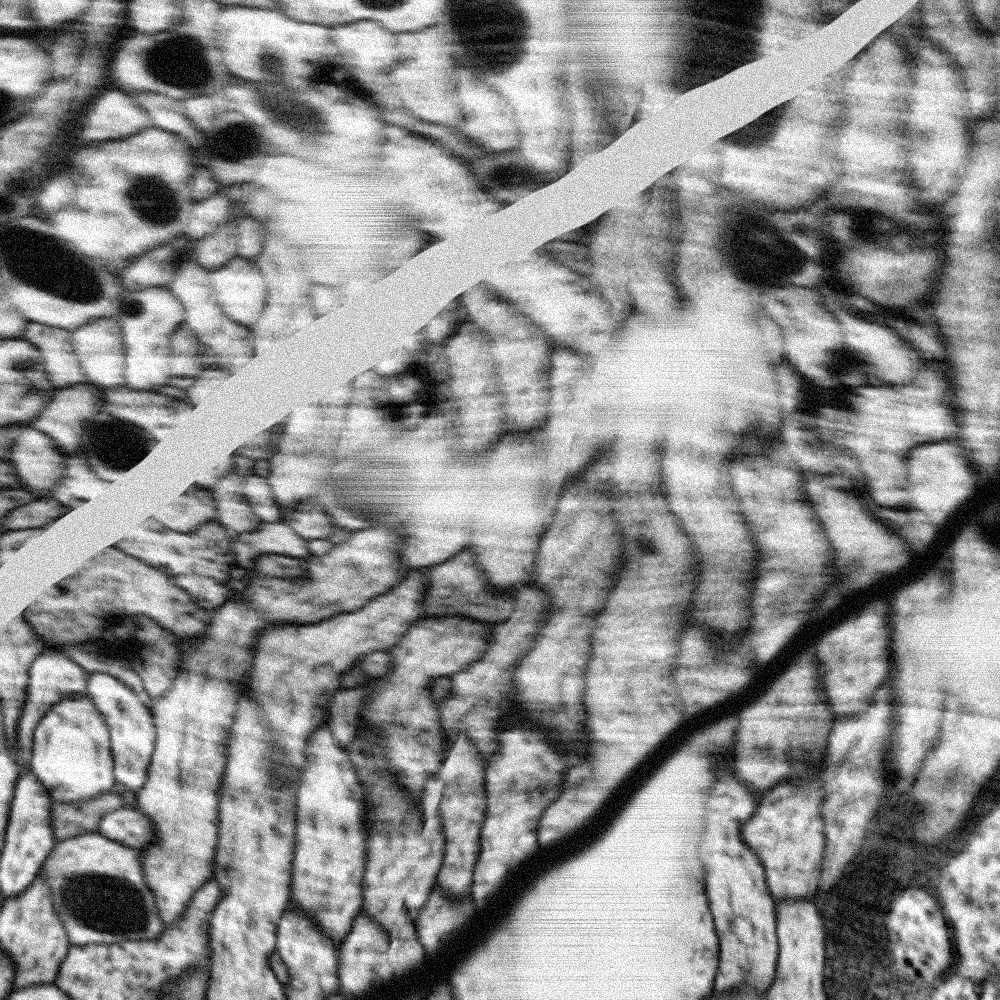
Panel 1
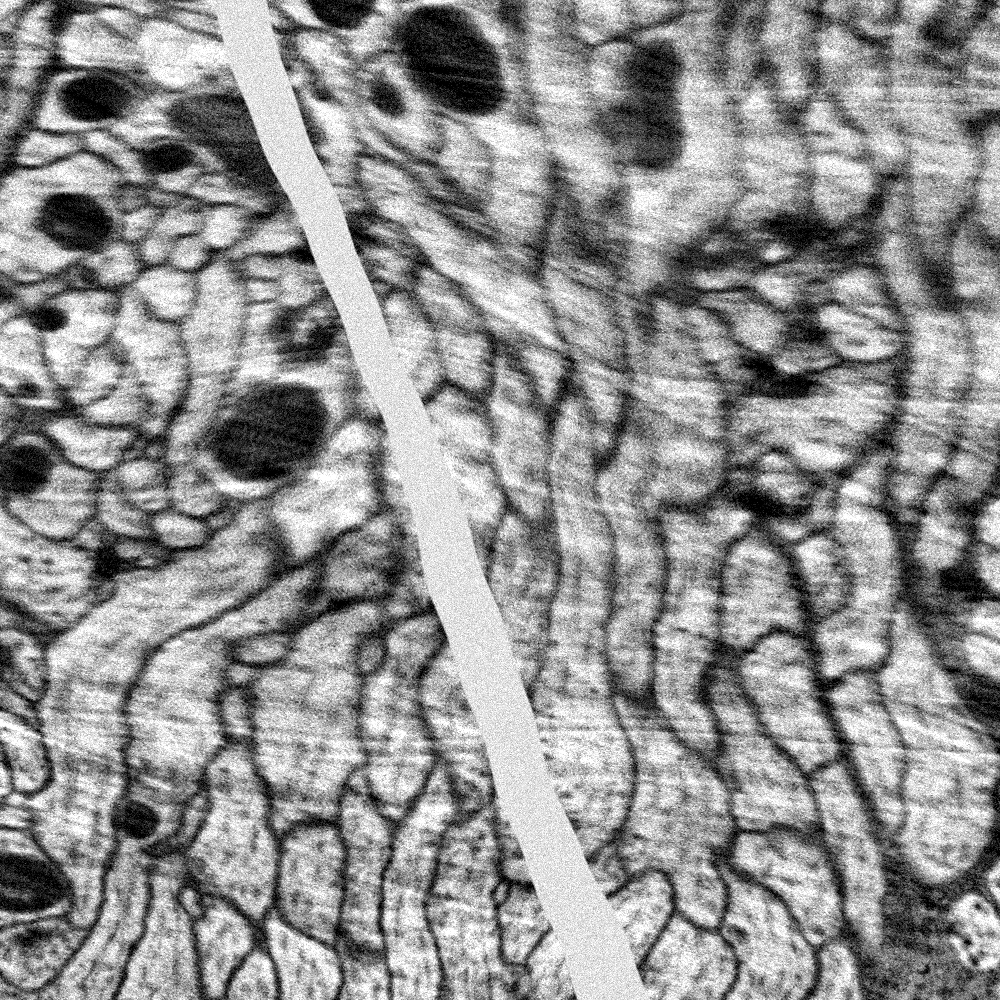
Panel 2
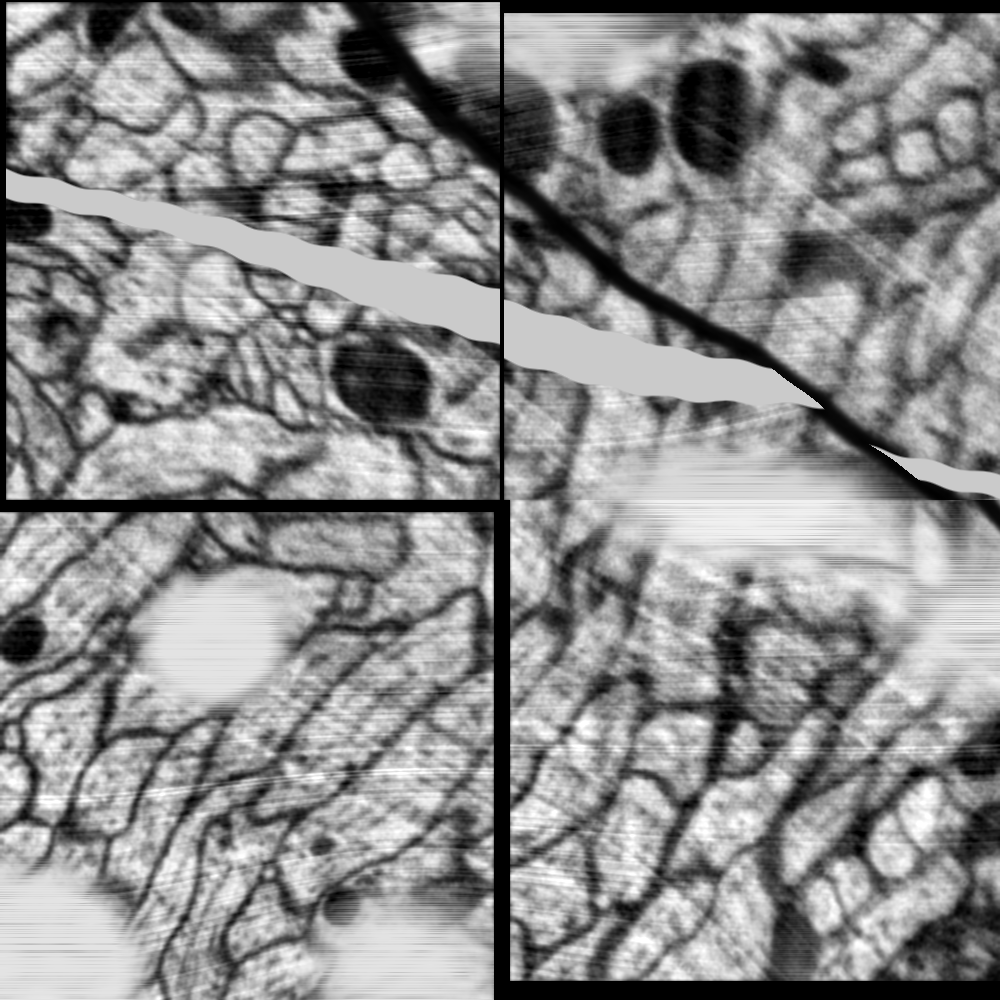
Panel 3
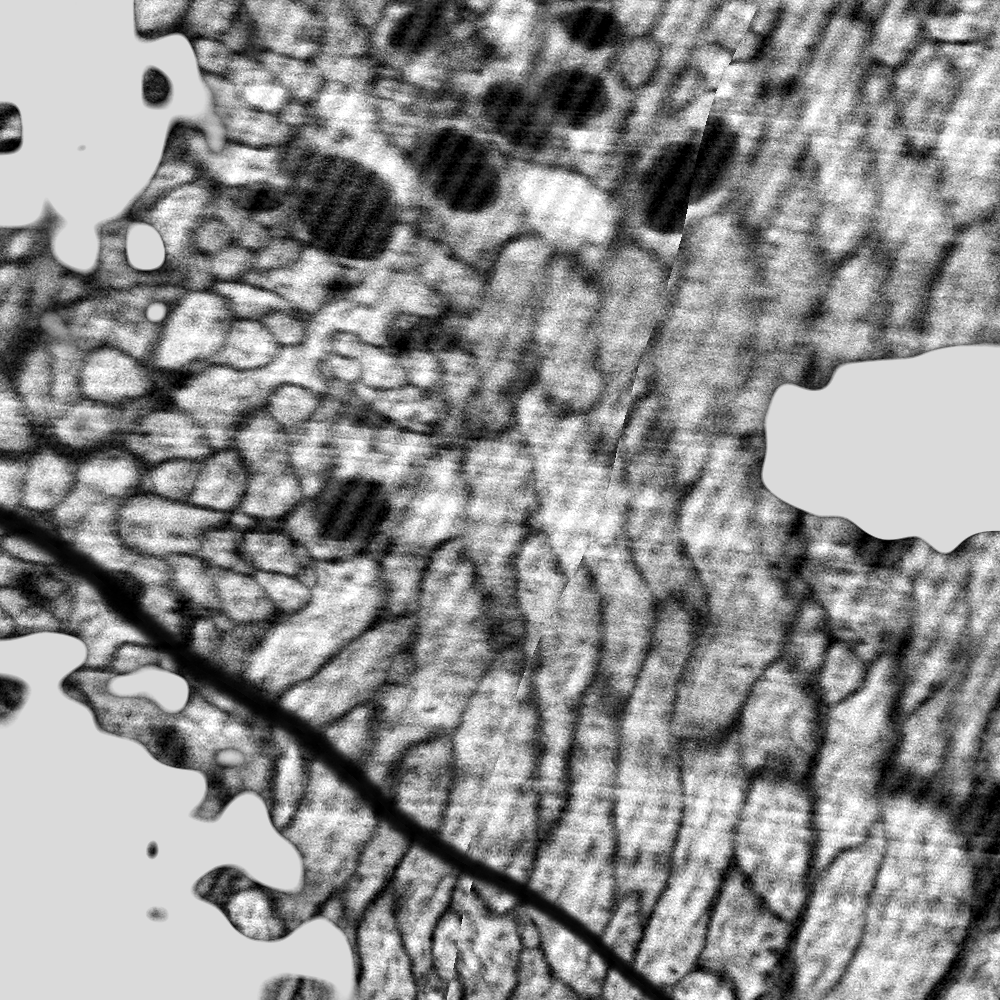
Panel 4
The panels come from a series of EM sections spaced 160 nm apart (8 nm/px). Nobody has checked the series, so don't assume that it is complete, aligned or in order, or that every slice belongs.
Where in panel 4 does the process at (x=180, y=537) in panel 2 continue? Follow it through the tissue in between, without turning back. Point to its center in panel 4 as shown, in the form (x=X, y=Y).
(x=287, y=592)

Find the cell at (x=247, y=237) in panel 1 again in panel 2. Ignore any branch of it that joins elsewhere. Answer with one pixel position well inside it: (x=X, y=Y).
(x=189, y=254)

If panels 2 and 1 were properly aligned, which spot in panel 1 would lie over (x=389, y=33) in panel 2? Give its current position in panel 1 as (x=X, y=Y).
(x=430, y=14)

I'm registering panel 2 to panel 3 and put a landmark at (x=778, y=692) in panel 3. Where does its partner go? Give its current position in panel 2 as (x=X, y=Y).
(x=809, y=524)

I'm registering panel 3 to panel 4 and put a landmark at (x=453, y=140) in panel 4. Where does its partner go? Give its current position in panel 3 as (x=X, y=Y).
(x=636, y=114)

